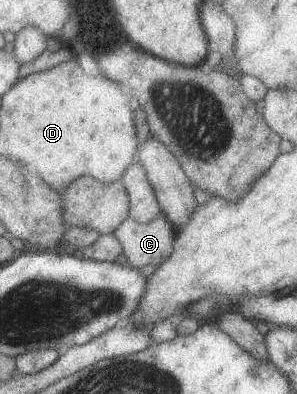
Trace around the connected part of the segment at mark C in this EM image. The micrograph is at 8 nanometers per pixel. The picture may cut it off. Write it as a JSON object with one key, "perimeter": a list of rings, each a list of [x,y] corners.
{"perimeter":[[[160,213],[147,224],[128,217],[112,235],[122,244],[122,252],[131,267],[139,268],[162,265],[172,255],[176,232],[167,216]]]}

